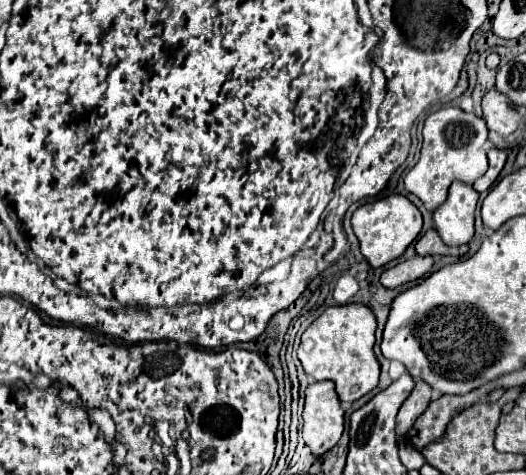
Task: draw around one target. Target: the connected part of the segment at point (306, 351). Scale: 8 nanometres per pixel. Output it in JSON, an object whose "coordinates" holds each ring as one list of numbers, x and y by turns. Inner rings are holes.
{"coordinates":[[363,303,327,307,301,335,299,361,305,373,315,379,331,379,337,387,337,395,343,403,353,403,369,393,379,379,379,361,373,353,377,319,373,311]]}

